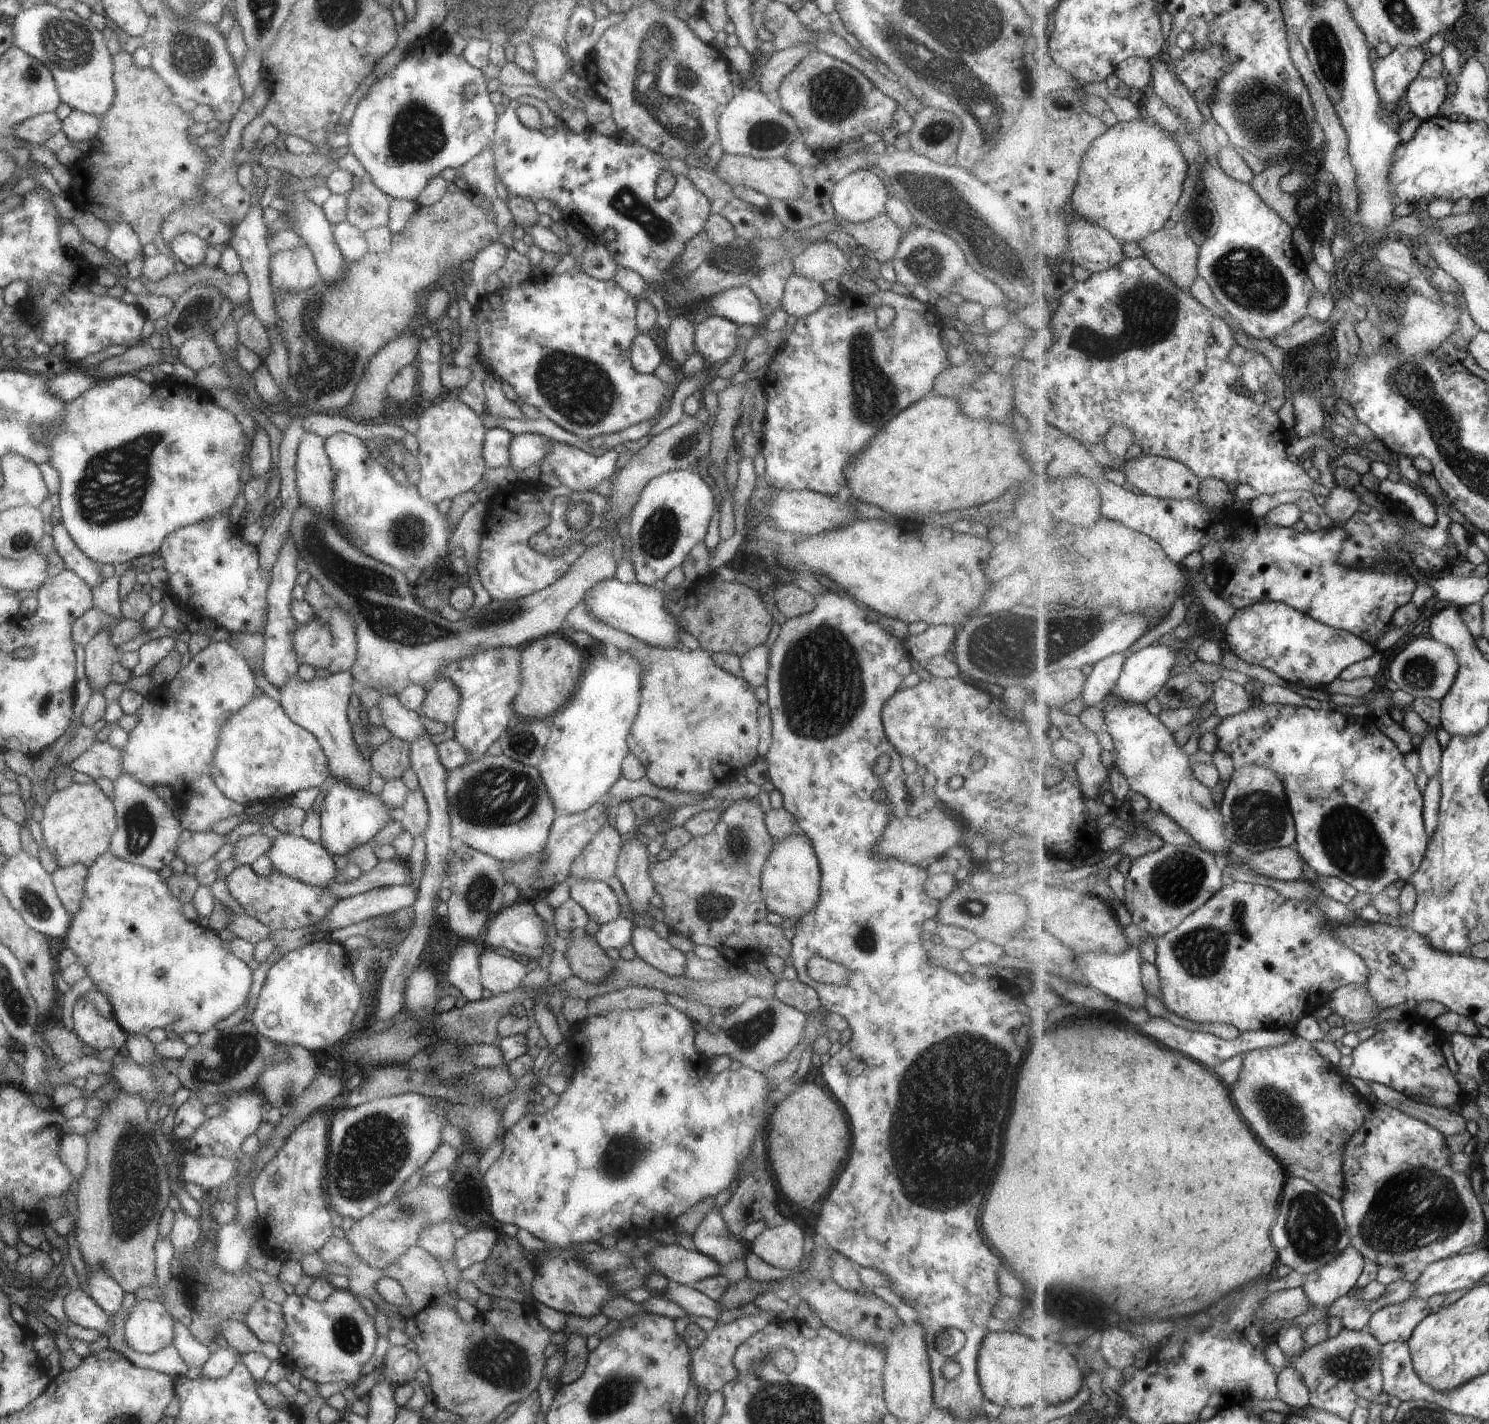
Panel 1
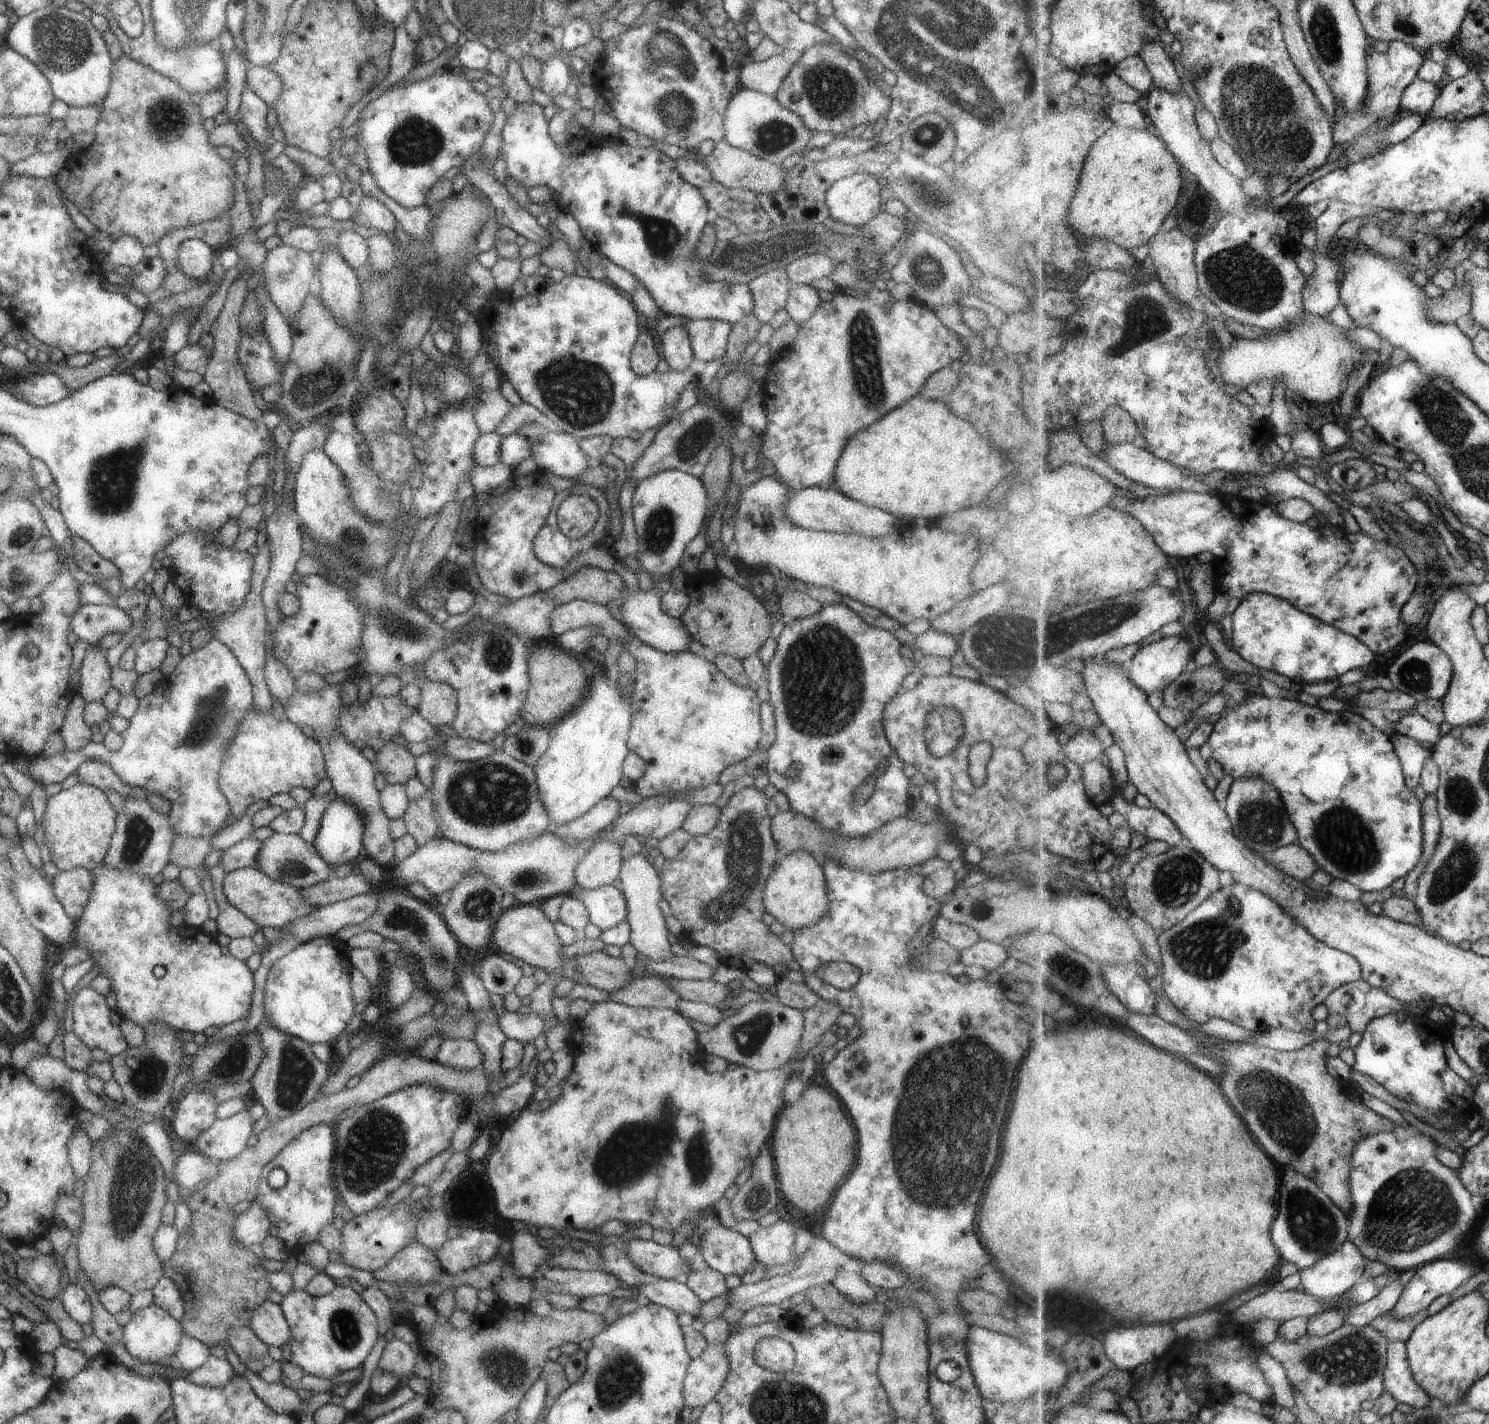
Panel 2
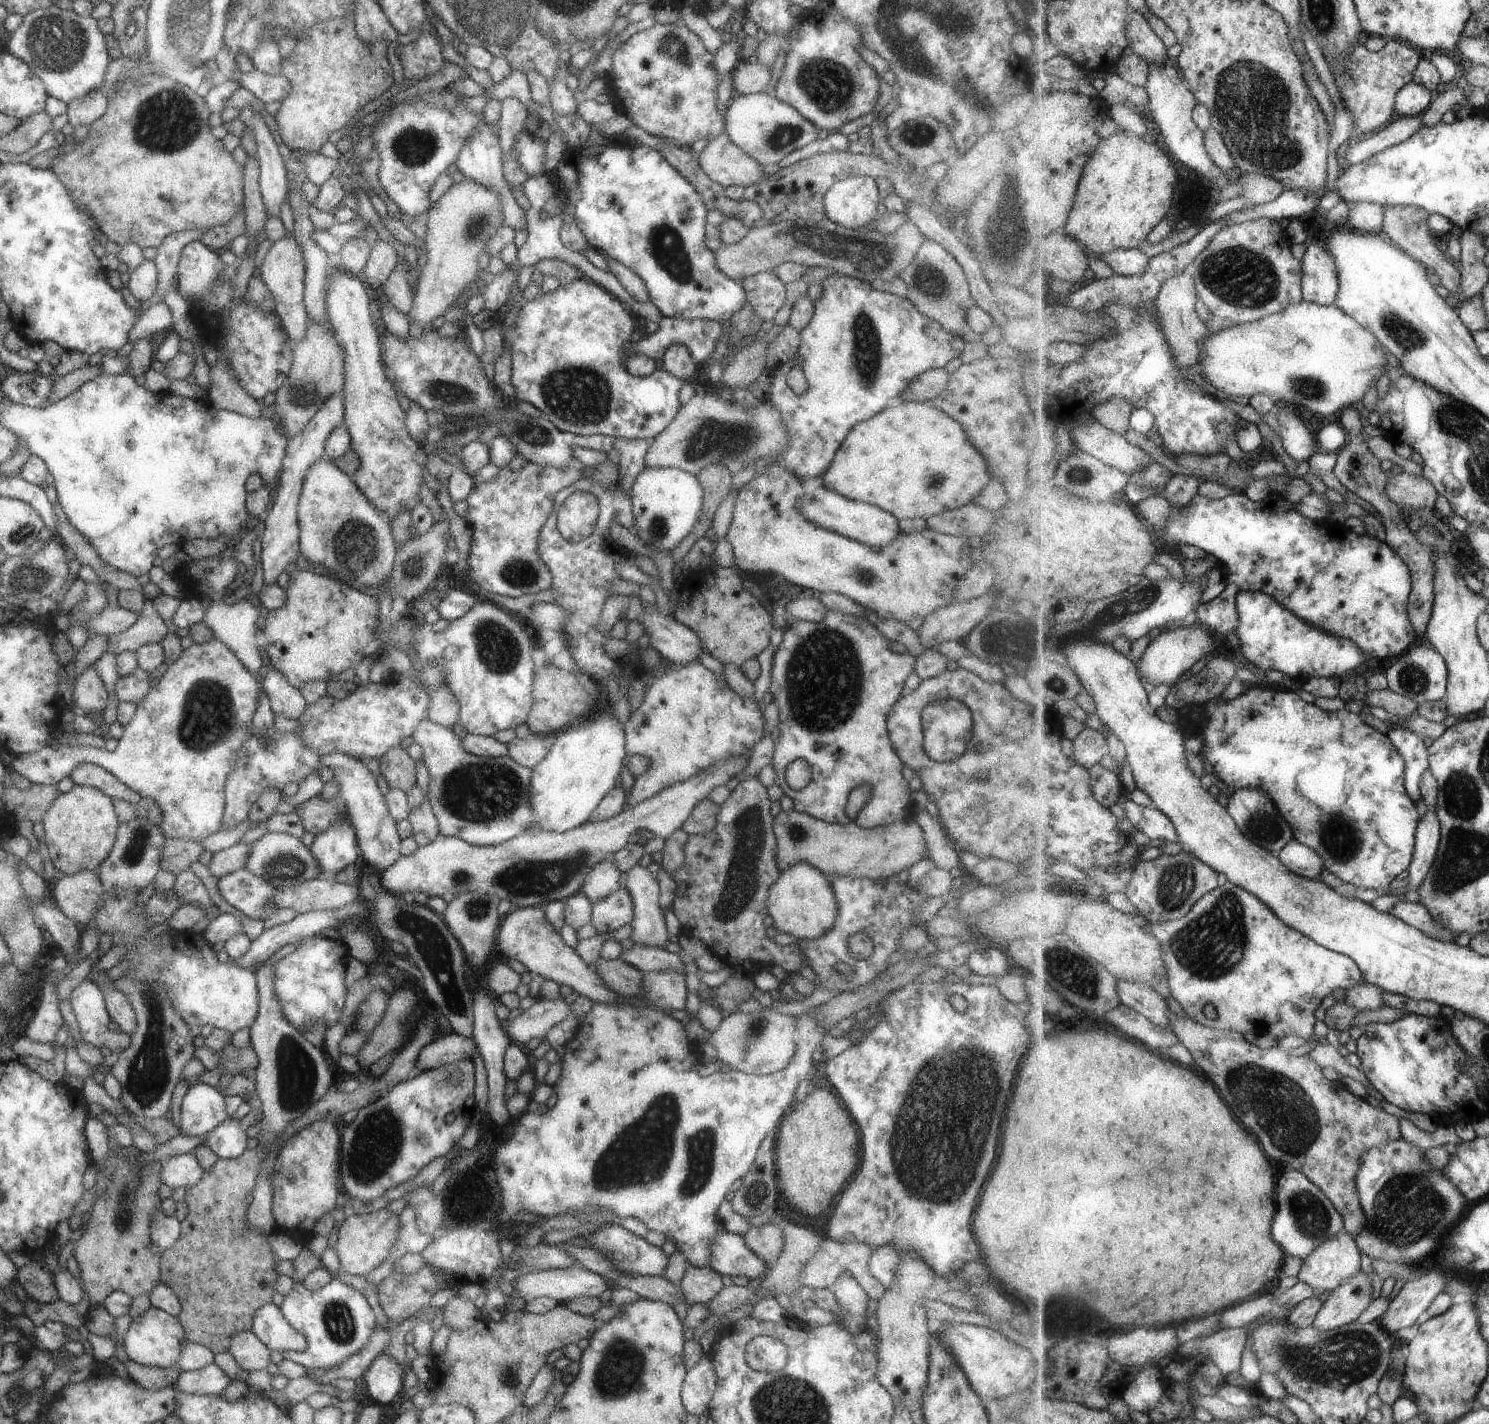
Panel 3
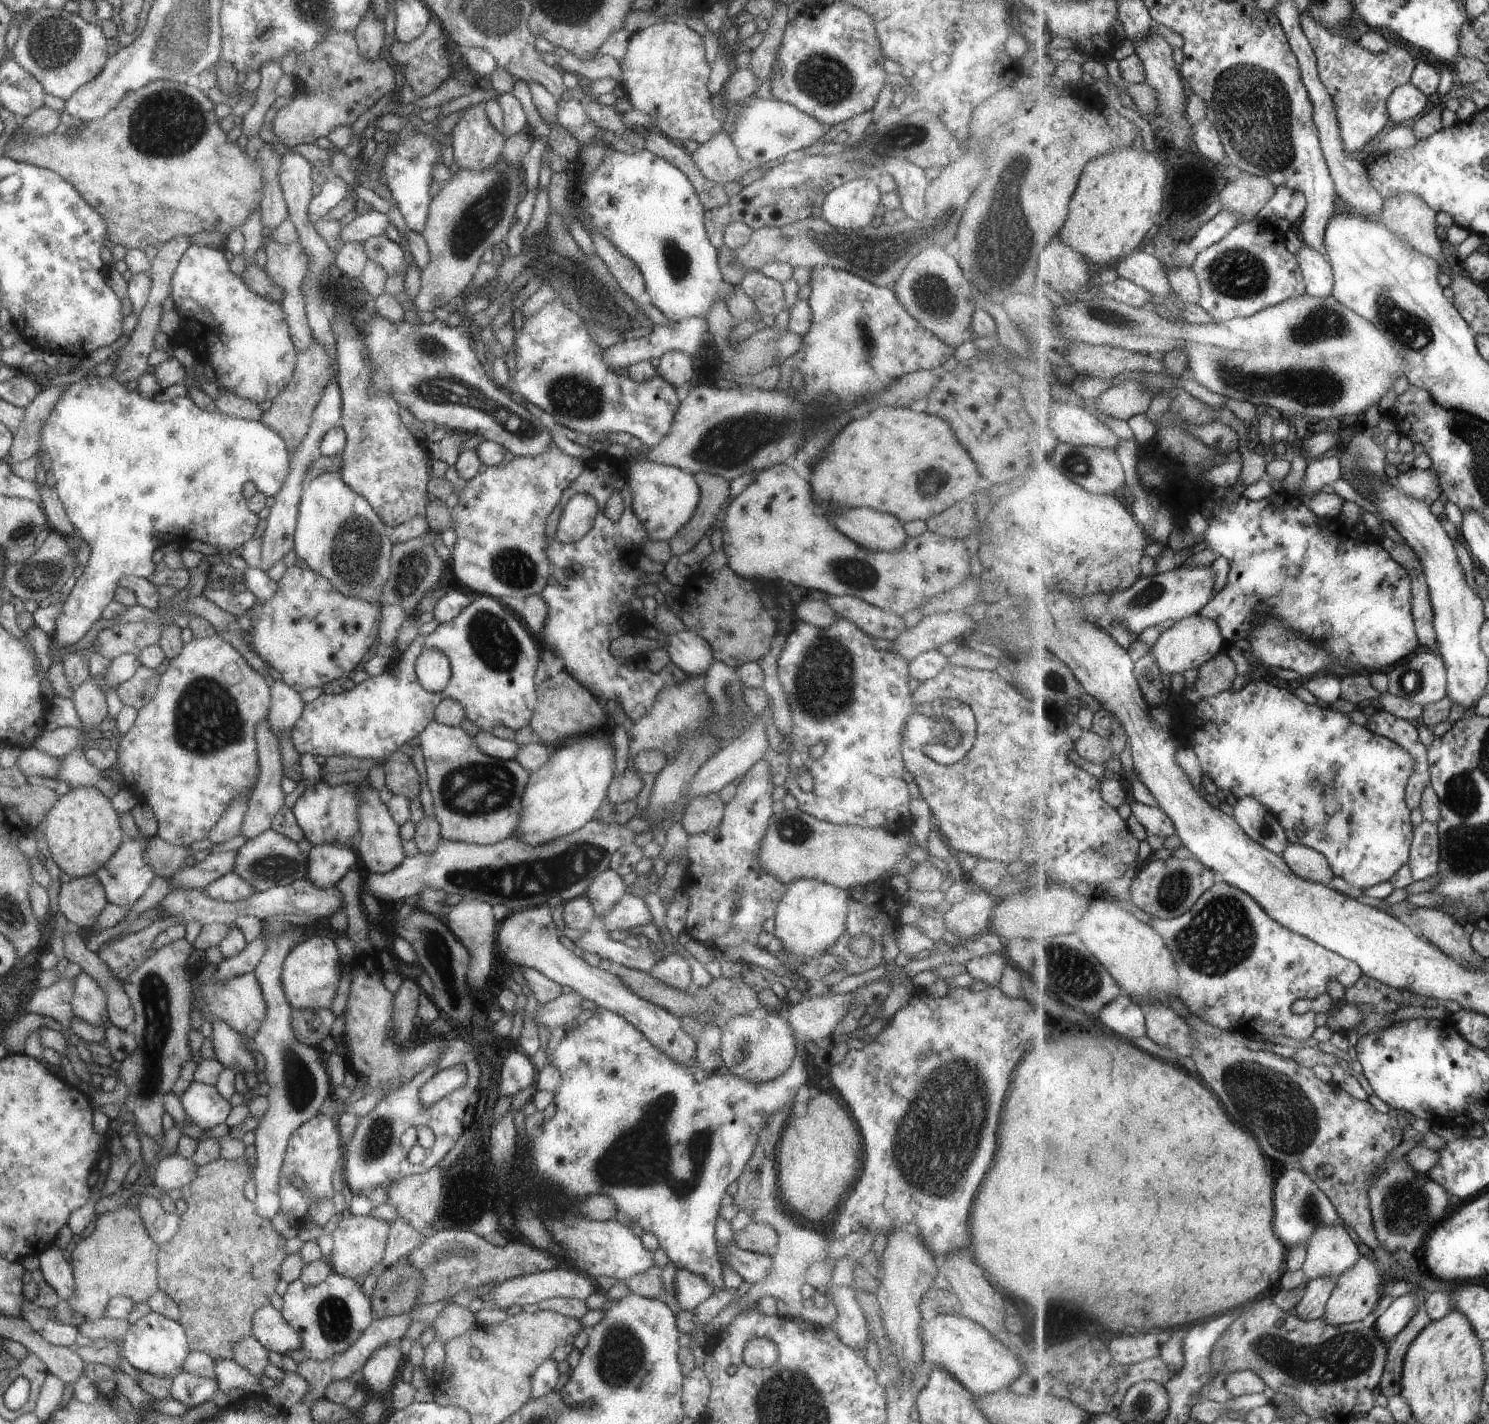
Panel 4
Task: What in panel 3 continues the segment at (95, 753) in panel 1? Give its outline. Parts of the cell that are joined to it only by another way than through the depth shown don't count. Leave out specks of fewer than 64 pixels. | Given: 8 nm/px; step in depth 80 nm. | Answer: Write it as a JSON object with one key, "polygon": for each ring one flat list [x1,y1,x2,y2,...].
{"polygon":[[77,763,68,774,74,785,87,785,100,790,107,798,126,800,135,807,140,796,127,788,118,778,115,778,103,767,93,763]]}

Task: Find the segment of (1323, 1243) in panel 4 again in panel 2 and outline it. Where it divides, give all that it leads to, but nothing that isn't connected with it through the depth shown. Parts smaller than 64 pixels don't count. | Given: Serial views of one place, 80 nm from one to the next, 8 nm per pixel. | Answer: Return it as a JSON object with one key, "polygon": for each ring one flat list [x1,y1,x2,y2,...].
{"polygon":[[1349,1240,1313,1266,1300,1270,1302,1286,1311,1297,1340,1297,1363,1281,1366,1256]]}

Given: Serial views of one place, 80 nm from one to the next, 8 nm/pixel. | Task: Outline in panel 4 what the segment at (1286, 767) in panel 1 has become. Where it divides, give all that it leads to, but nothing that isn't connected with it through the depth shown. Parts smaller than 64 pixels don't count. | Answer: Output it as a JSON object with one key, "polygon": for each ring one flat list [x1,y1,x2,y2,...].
{"polygon":[[1269,677,1261,681,1251,681,1241,690,1229,689,1217,694,1216,697,1209,697,1209,700,1201,699,1198,702,1199,716,1203,718,1201,728,1190,734,1187,748,1190,748,1200,764,1201,775,1207,774,1212,782,1223,792,1231,792,1237,800,1255,796,1259,802,1275,814,1281,826,1284,826,1288,839,1296,845,1305,845,1309,848,1322,852,1332,866,1335,876,1345,880,1352,886,1352,889,1367,890,1375,884,1387,882,1393,878,1393,874,1410,861,1410,852,1414,837,1413,826,1411,826,1411,809,1406,801,1408,782,1416,770,1416,758,1399,743,1382,734,1375,734,1365,726,1354,724,1347,718,1345,713,1330,710,1328,707,1321,707,1308,704,1299,700,1289,689,1279,688,1277,681]]}

